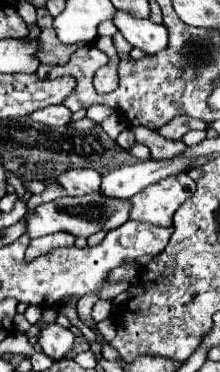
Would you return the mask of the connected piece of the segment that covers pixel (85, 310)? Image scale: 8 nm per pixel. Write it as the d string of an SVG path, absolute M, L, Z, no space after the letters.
M84 296L84 298L80 298L78 300L78 304L76 304L76 312L78 312L78 318L92 330L92 332L96 332L96 322L94 322L94 318L90 316L92 314L92 306L96 304L96 296Z

